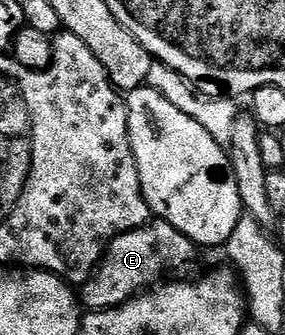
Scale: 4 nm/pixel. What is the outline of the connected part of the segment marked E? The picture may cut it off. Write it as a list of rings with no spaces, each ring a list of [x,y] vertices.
[[[152,218],[143,227],[118,235],[91,278],[81,287],[81,303],[88,312],[107,311],[128,303],[136,295],[154,288],[164,278],[163,271],[179,271],[195,259],[197,245],[185,233],[173,229],[164,219]]]

